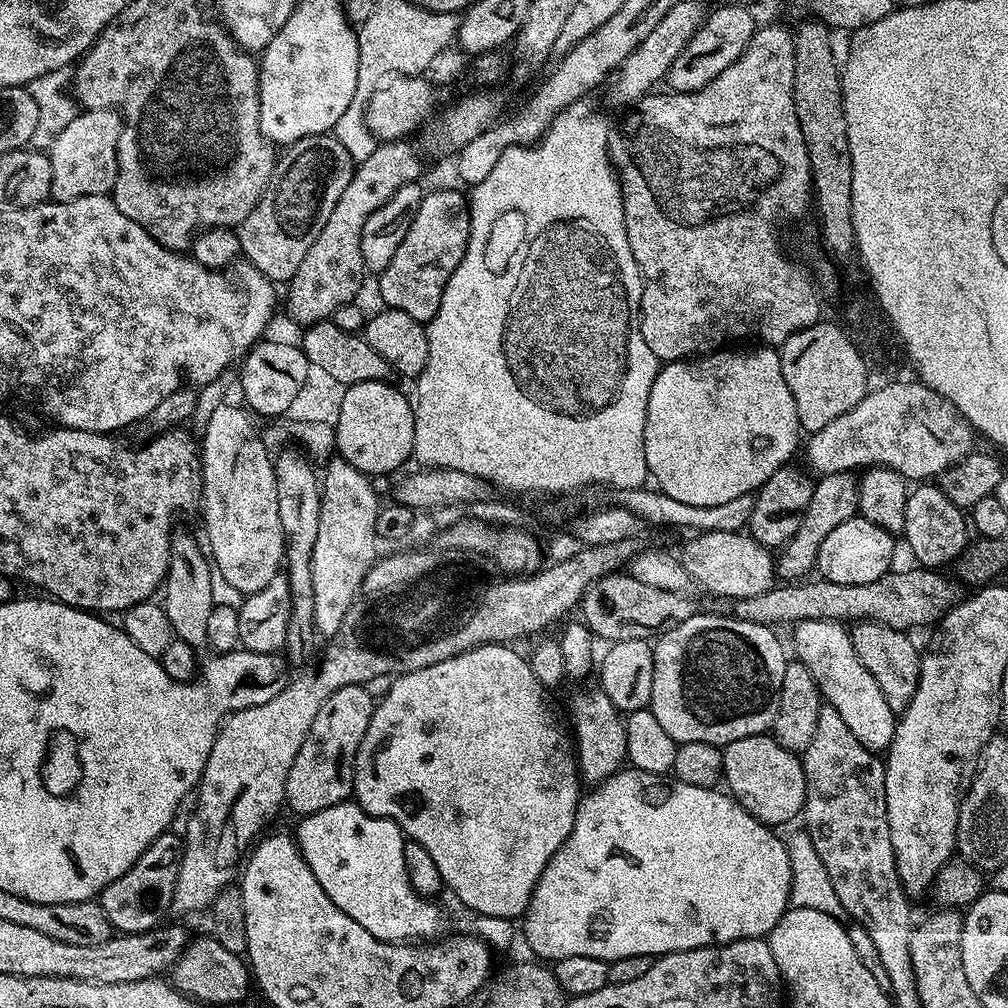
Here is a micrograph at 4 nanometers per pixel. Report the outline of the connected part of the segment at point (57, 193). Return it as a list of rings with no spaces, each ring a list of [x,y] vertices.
[[[90,108],[81,111],[54,138],[48,152],[52,167],[51,199],[58,204],[68,204],[83,196],[103,196],[111,193],[116,181],[116,147],[120,137],[122,117],[114,108]]]

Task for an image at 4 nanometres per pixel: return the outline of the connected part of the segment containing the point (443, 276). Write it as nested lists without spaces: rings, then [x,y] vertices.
[[[459,187],[425,191],[418,214],[414,214],[406,238],[402,238],[402,246],[398,246],[390,266],[378,276],[387,307],[402,310],[402,314],[410,314],[410,318],[421,322],[436,319],[446,282],[450,282],[450,274],[458,270],[468,245],[470,200],[460,191]]]

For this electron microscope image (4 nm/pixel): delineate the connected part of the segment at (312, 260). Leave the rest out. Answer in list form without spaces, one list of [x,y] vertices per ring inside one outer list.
[[[402,139],[377,143],[376,149],[356,164],[350,186],[346,186],[342,198],[338,198],[338,206],[334,206],[326,226],[322,226],[322,234],[314,238],[314,246],[306,250],[302,266],[298,266],[292,279],[287,281],[288,312],[300,326],[327,320],[343,304],[353,303],[360,284],[366,279],[360,245],[366,218],[370,218],[378,206],[386,206],[402,186],[421,179],[420,156],[415,146],[408,143],[412,142]]]

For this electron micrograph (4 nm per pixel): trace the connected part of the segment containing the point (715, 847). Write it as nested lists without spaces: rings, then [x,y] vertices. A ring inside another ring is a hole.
[[[625,766],[589,792],[592,793],[589,796],[587,793],[577,806],[574,826],[566,842],[562,842],[562,846],[556,851],[554,858],[550,858],[546,870],[540,875],[536,890],[523,914],[522,936],[528,939],[533,957],[544,962],[574,958],[574,954],[582,954],[582,958],[598,958],[609,962],[618,958],[630,958],[634,954],[646,954],[659,958],[671,952],[685,952],[695,948],[705,948],[711,944],[729,944],[735,940],[767,937],[768,933],[774,930],[776,923],[784,917],[784,913],[788,911],[791,898],[791,868],[787,843],[783,839],[779,840],[772,833],[775,831],[769,825],[751,816],[736,801],[735,796],[727,791],[690,786],[686,782],[669,778],[667,775],[659,776]]]

